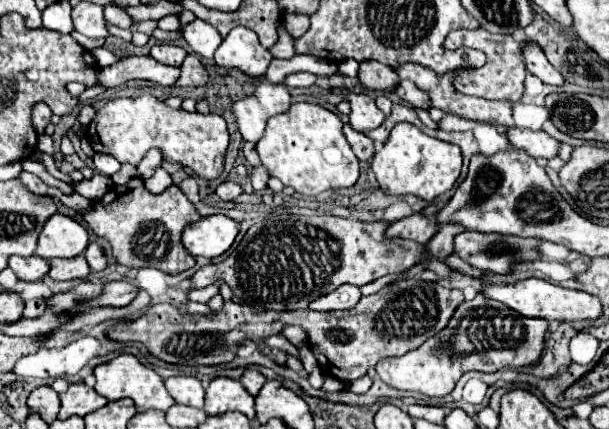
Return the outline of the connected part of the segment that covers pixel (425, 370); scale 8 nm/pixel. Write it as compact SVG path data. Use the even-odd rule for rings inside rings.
M478 294L474 300L462 302L448 326L428 338L420 348L404 356L380 360L376 370L380 376L386 376L386 384L398 390L420 392L426 396L446 396L468 370L496 372L502 368L536 364L544 346L546 330L546 320L524 318L514 310L508 310L502 302L492 302Z

